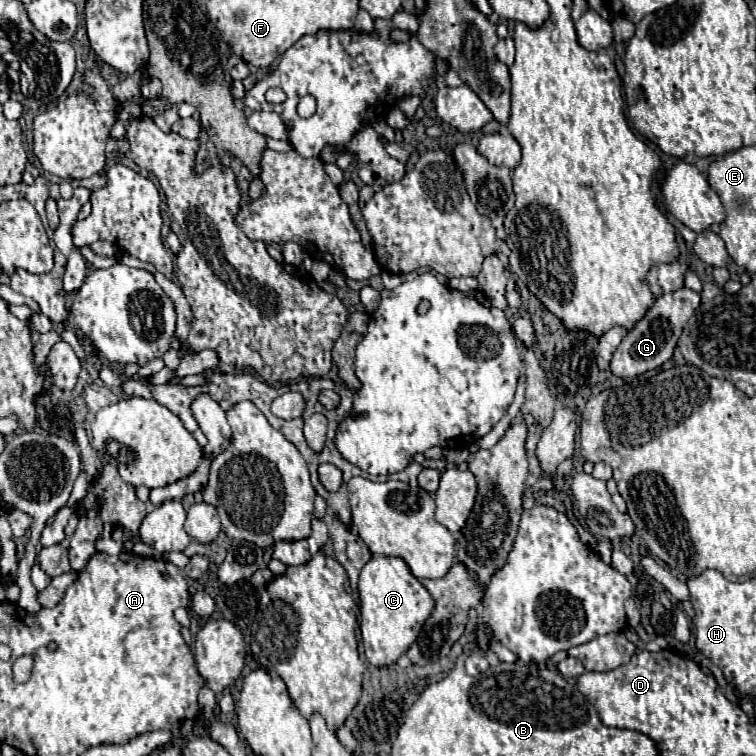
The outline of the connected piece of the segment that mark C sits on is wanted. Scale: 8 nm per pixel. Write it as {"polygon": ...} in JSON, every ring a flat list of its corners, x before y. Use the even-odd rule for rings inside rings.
{"polygon":[[371,557,359,575,359,626,363,635,365,655,375,667,393,665,419,637,423,623,433,611,429,591,409,571,401,557]]}

